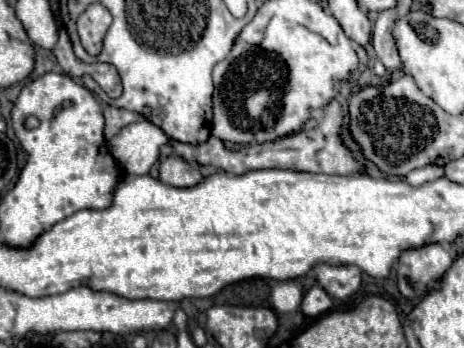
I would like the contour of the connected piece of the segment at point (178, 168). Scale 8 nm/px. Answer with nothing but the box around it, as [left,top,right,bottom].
[160,154,202,188]

